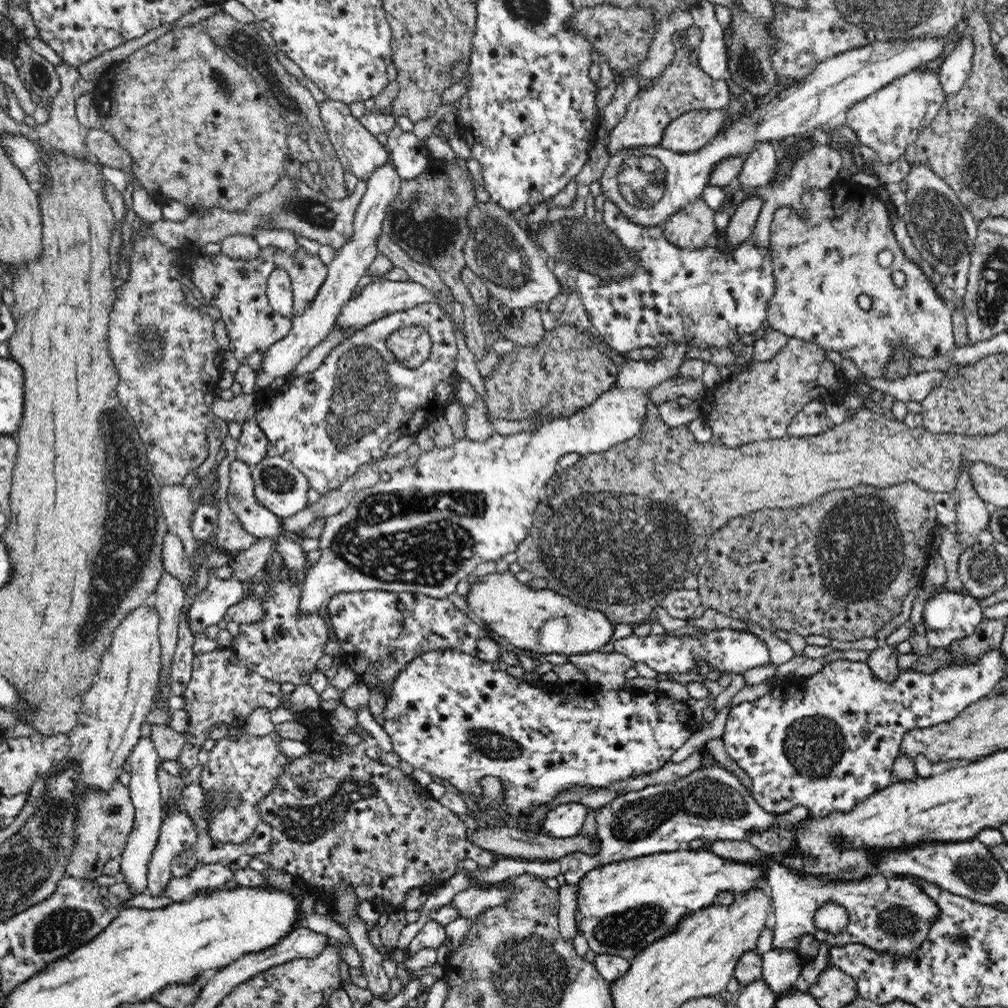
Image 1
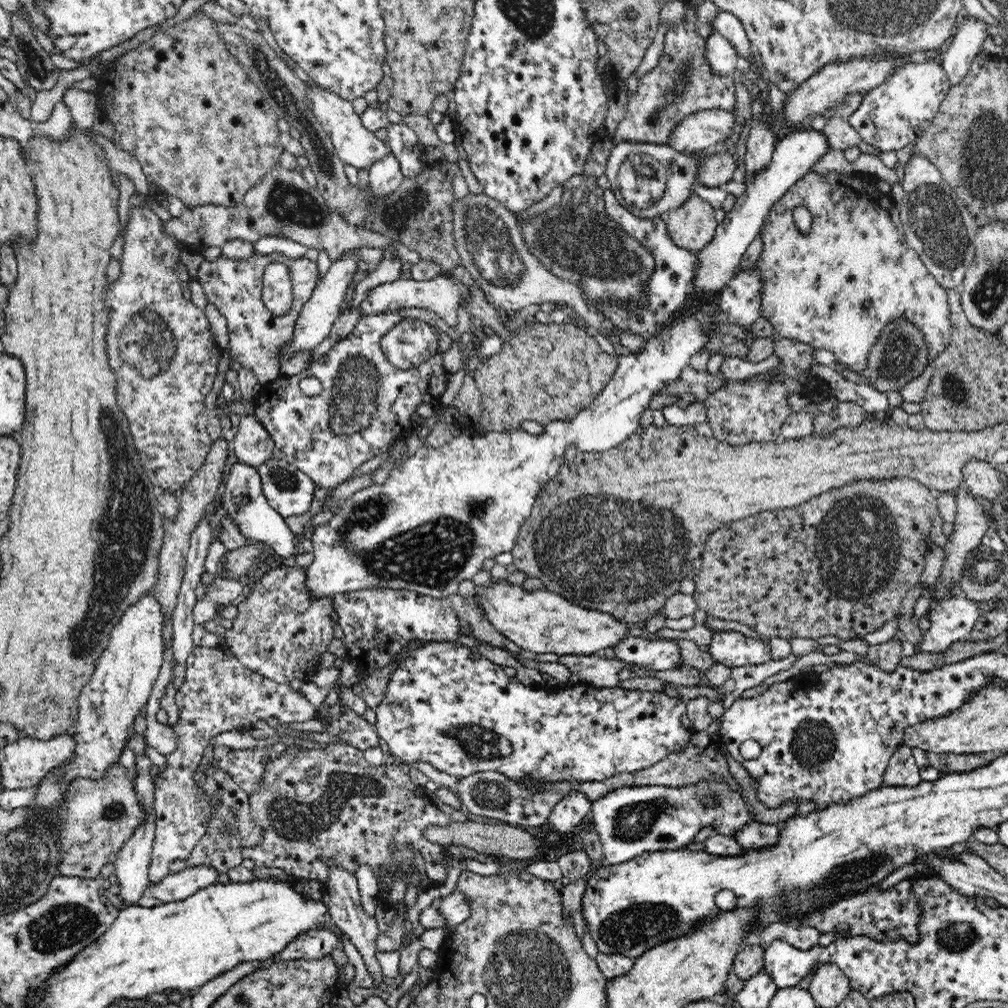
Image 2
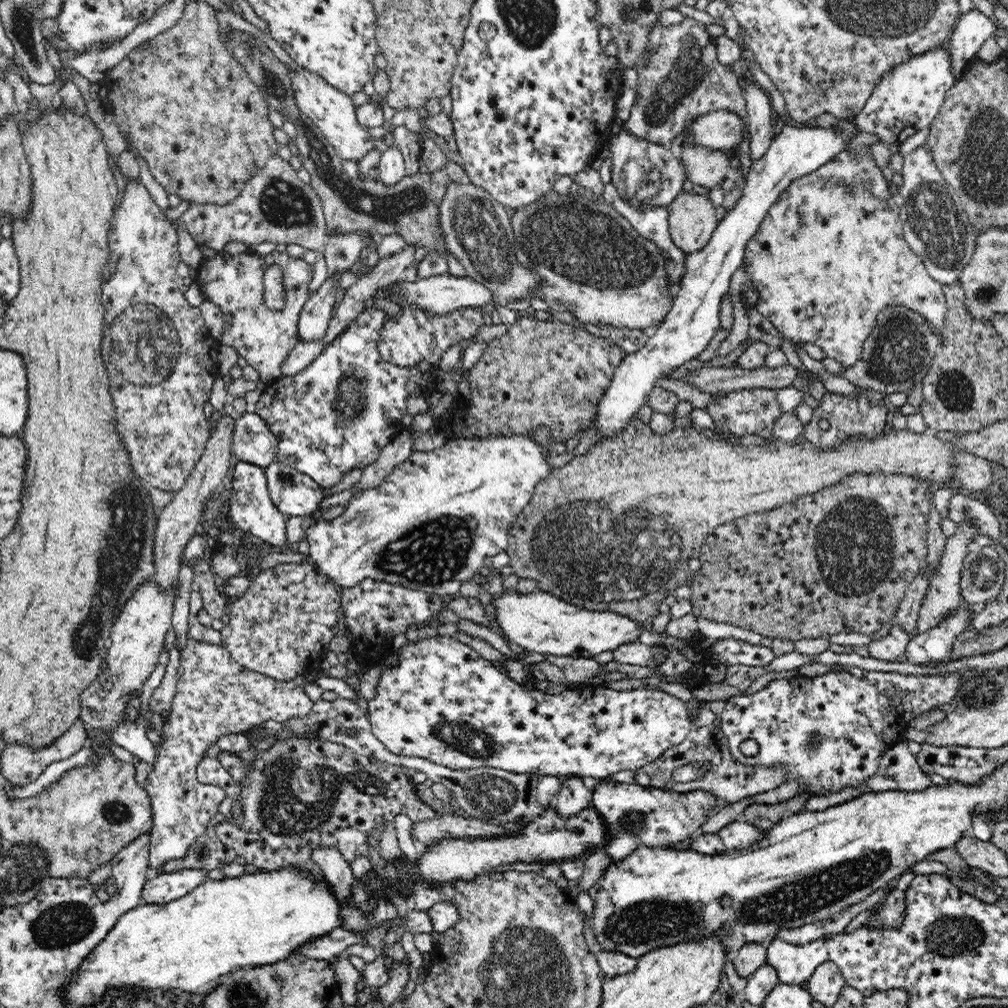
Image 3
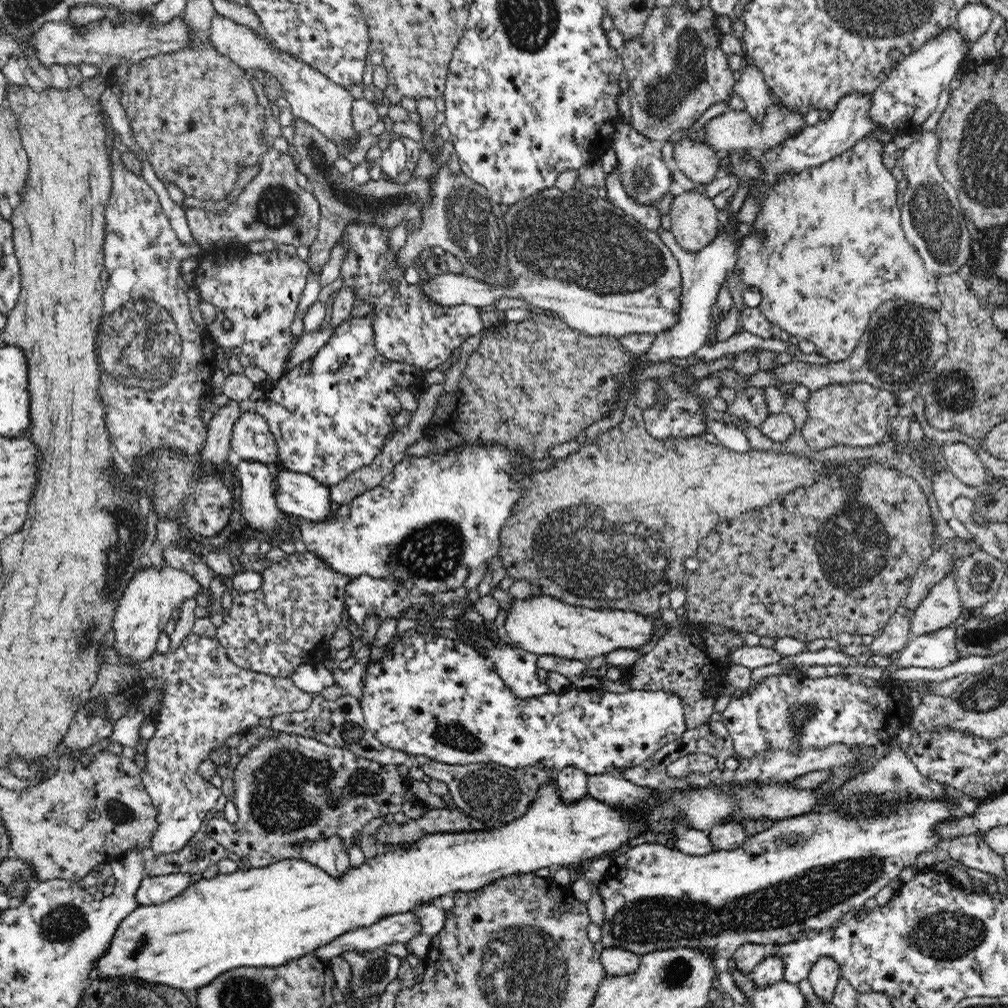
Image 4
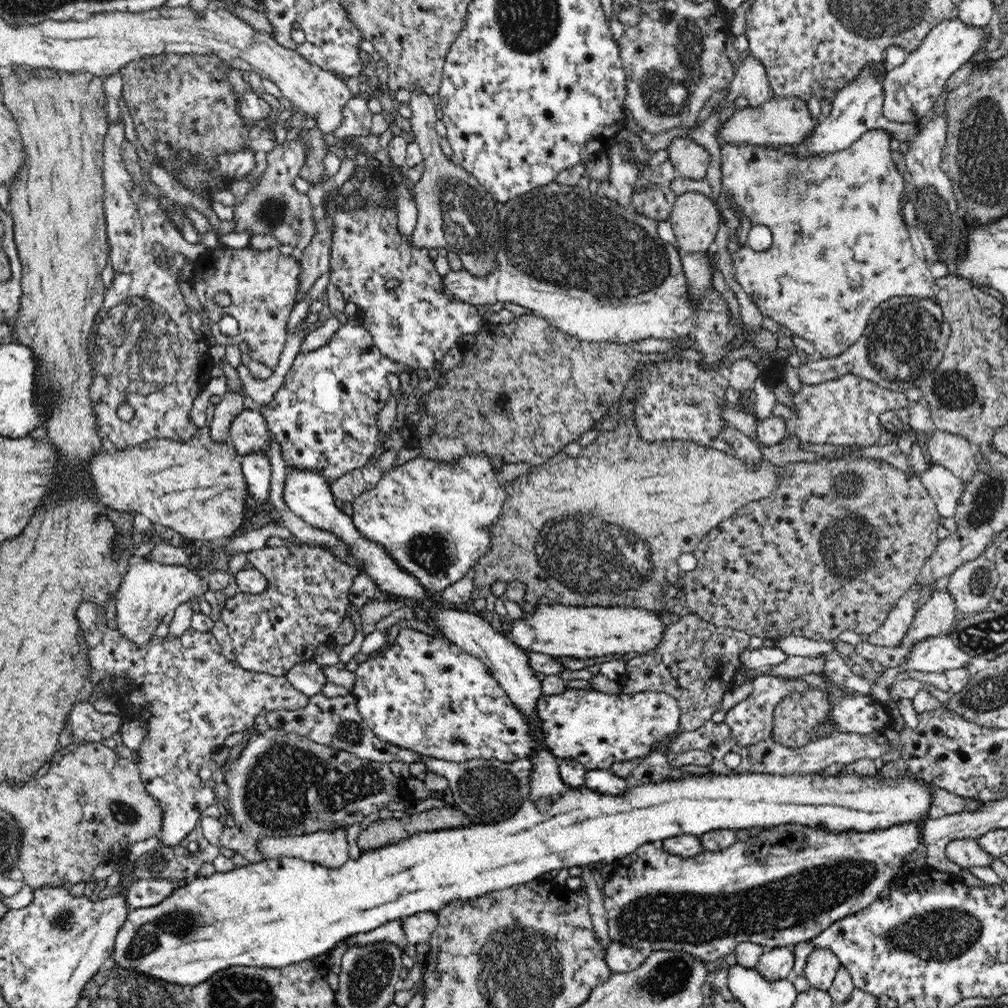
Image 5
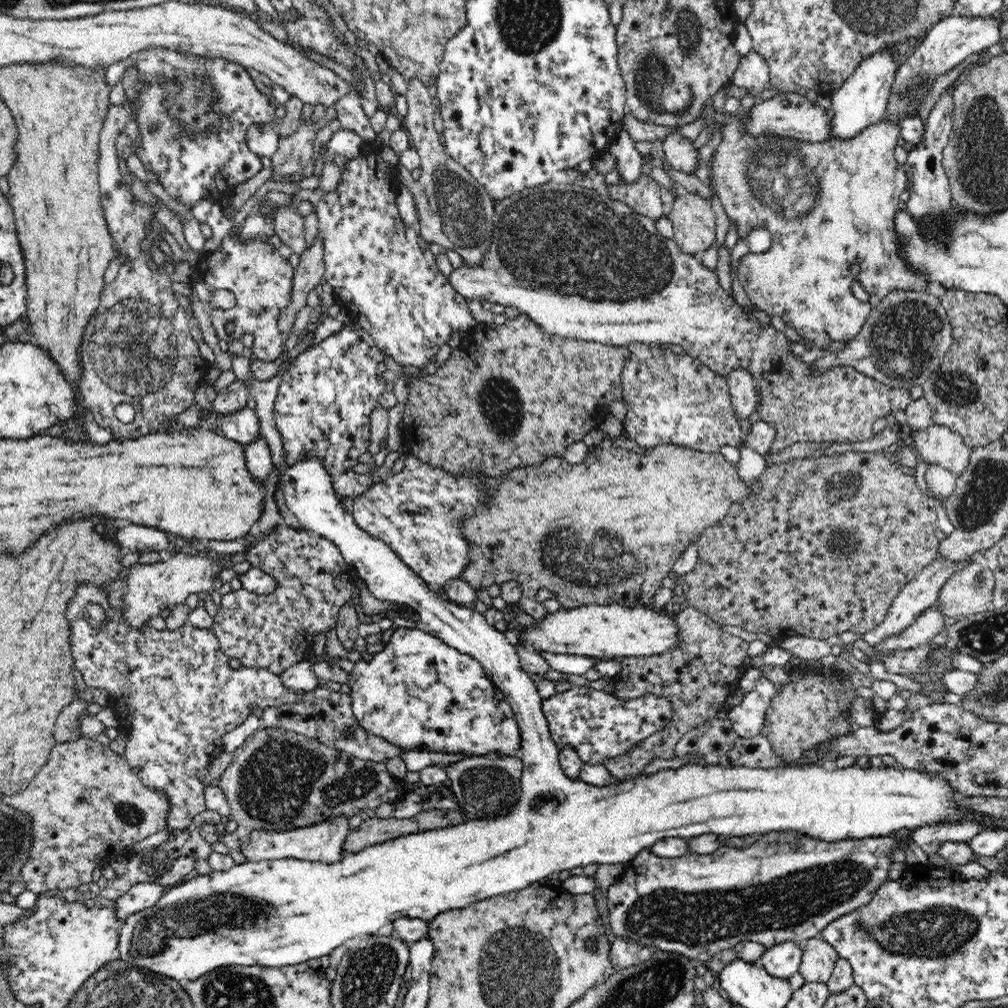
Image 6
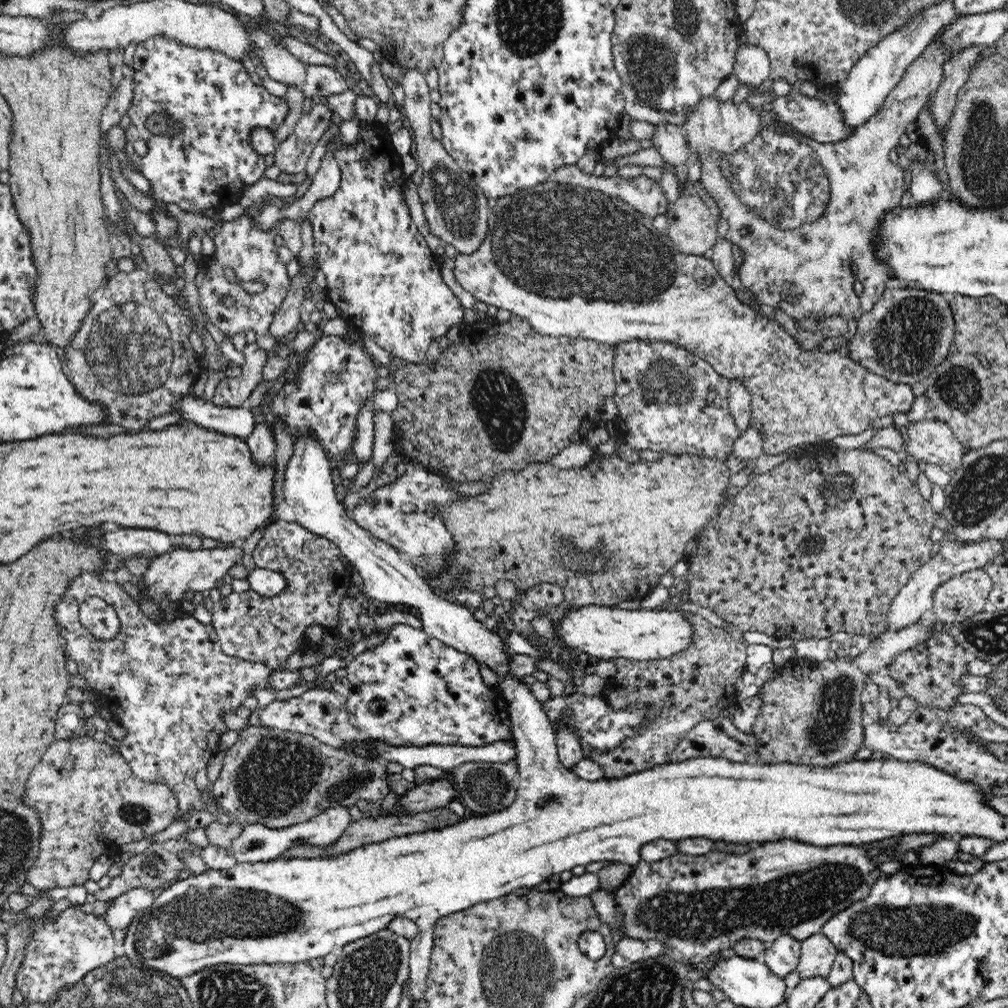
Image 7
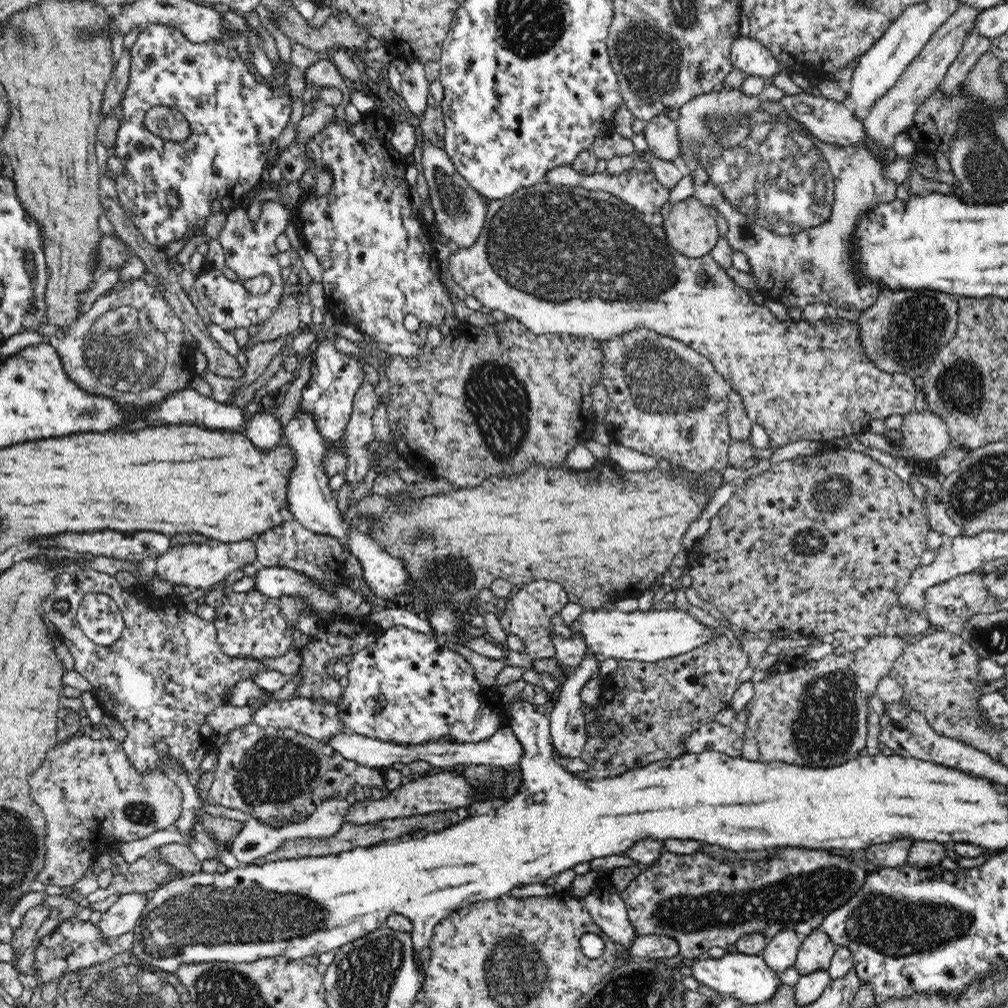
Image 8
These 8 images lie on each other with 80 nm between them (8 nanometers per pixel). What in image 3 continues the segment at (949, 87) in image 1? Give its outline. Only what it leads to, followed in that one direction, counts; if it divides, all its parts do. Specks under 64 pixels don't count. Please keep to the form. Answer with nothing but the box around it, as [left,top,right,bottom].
[948,9,996,80]

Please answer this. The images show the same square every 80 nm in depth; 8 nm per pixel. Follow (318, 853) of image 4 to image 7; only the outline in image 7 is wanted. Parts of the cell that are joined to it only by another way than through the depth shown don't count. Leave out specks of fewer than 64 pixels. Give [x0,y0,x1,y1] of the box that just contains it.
[231,807,351,863]

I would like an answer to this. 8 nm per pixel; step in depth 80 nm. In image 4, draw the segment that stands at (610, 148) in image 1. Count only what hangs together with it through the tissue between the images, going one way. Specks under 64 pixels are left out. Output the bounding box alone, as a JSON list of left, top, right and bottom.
[620,3,736,143]

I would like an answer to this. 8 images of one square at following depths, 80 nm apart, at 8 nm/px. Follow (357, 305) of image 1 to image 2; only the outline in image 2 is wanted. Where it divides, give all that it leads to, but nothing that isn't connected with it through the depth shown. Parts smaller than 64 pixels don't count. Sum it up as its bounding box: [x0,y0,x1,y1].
[359,276,470,328]

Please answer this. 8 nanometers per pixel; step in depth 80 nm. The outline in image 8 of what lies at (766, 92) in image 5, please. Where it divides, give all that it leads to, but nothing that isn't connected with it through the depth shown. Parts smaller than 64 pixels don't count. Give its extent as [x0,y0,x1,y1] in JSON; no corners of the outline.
[730,37,782,79]

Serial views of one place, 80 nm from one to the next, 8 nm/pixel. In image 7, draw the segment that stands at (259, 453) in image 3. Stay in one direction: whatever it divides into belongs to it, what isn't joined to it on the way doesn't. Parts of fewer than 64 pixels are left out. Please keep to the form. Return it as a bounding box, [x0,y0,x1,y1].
[179,395,258,442]

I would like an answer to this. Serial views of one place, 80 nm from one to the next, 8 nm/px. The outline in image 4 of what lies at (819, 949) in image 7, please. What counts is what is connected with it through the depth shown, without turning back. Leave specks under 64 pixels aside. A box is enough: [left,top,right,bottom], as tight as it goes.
[808,957,842,1002]

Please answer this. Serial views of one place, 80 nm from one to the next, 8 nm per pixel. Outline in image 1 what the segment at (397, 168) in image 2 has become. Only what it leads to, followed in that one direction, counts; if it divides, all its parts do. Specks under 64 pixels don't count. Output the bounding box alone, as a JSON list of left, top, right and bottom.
[254,162,403,393]

